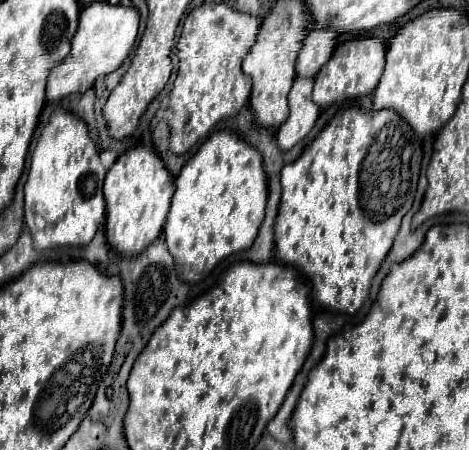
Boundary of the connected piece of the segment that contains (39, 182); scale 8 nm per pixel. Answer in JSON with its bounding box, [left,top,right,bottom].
[25,110,105,250]

